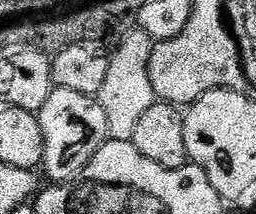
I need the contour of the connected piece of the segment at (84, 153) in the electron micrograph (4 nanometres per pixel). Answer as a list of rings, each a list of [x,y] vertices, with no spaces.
[[[52,87],[49,98],[45,98],[45,106],[41,106],[37,115],[41,122],[41,134],[45,134],[41,172],[44,177],[48,176],[48,181],[56,184],[63,184],[81,174],[81,170],[89,166],[93,154],[97,154],[97,150],[109,139],[105,110],[101,110],[98,99],[77,94],[77,90]]]

